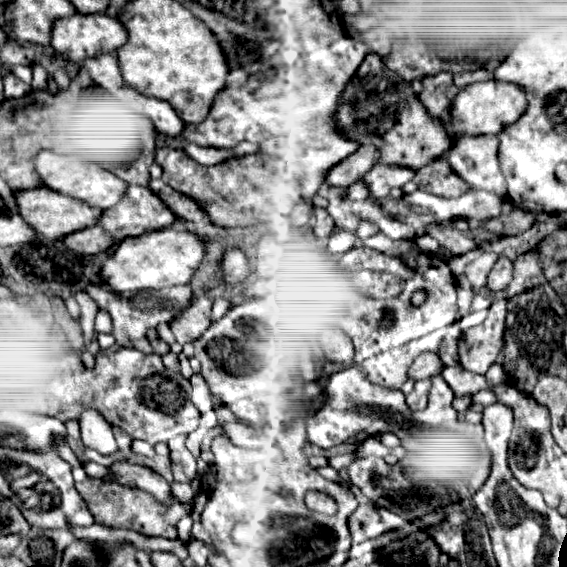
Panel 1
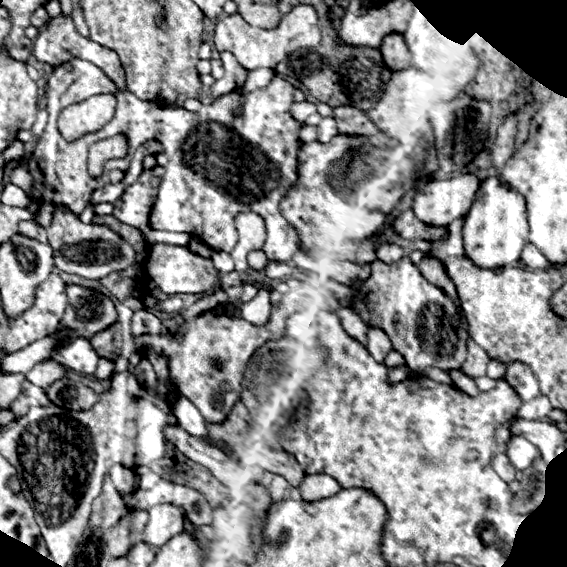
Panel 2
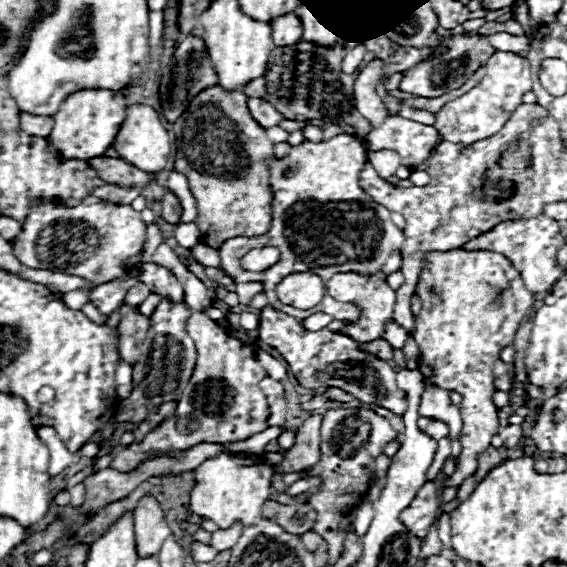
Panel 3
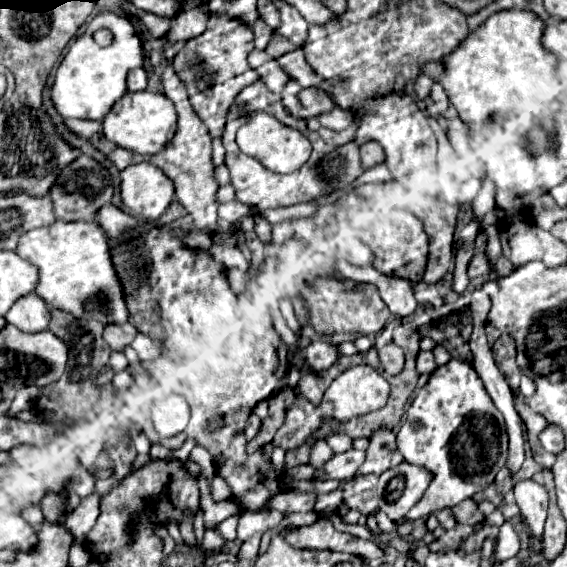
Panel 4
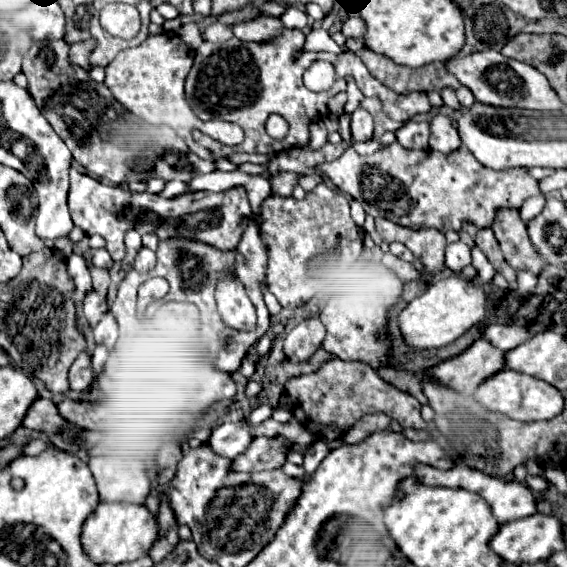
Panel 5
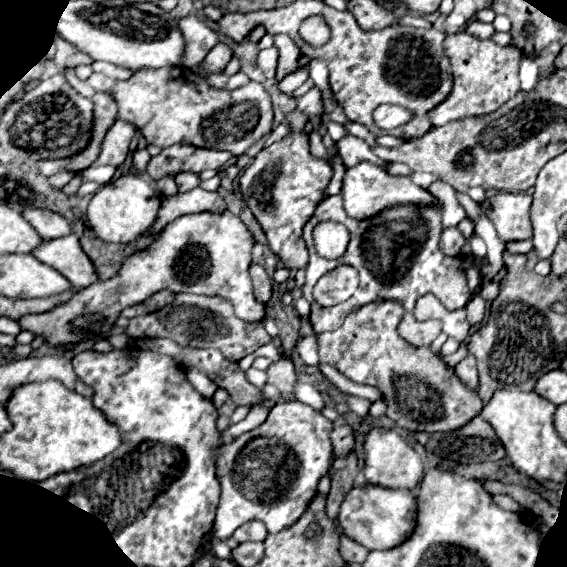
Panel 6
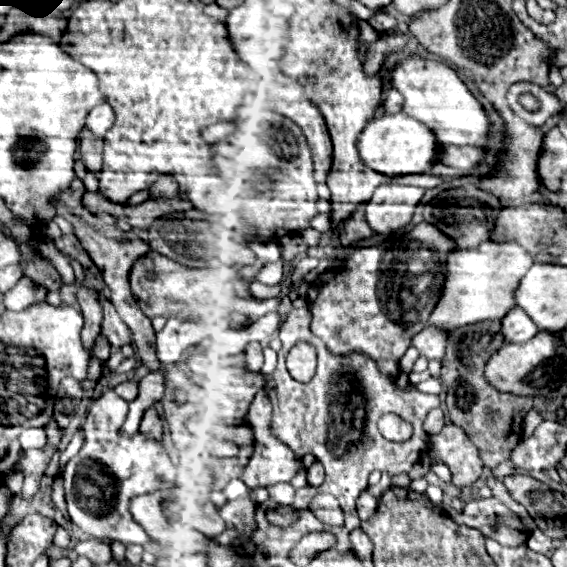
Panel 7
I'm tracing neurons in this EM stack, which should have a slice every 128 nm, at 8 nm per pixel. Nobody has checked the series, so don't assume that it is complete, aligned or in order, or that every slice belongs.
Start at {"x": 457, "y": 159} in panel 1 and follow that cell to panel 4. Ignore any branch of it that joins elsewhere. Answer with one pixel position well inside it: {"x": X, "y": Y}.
{"x": 146, "y": 191}

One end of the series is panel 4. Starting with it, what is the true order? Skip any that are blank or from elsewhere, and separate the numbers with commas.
4, 7, 2, 3, 6, 5, 1

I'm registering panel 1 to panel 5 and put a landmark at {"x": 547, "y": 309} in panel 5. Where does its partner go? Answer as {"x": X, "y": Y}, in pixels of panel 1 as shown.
{"x": 22, "y": 259}

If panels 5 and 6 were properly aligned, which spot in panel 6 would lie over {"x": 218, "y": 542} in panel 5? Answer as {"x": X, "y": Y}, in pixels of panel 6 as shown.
{"x": 289, "y": 507}

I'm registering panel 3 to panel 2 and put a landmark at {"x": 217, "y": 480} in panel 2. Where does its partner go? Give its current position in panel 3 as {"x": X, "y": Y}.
{"x": 137, "y": 483}

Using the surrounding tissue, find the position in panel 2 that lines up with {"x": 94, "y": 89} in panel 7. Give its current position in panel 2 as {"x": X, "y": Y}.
{"x": 357, "y": 515}

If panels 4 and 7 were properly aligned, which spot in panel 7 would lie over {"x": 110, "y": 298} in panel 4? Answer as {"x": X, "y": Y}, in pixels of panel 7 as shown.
{"x": 426, "y": 320}

